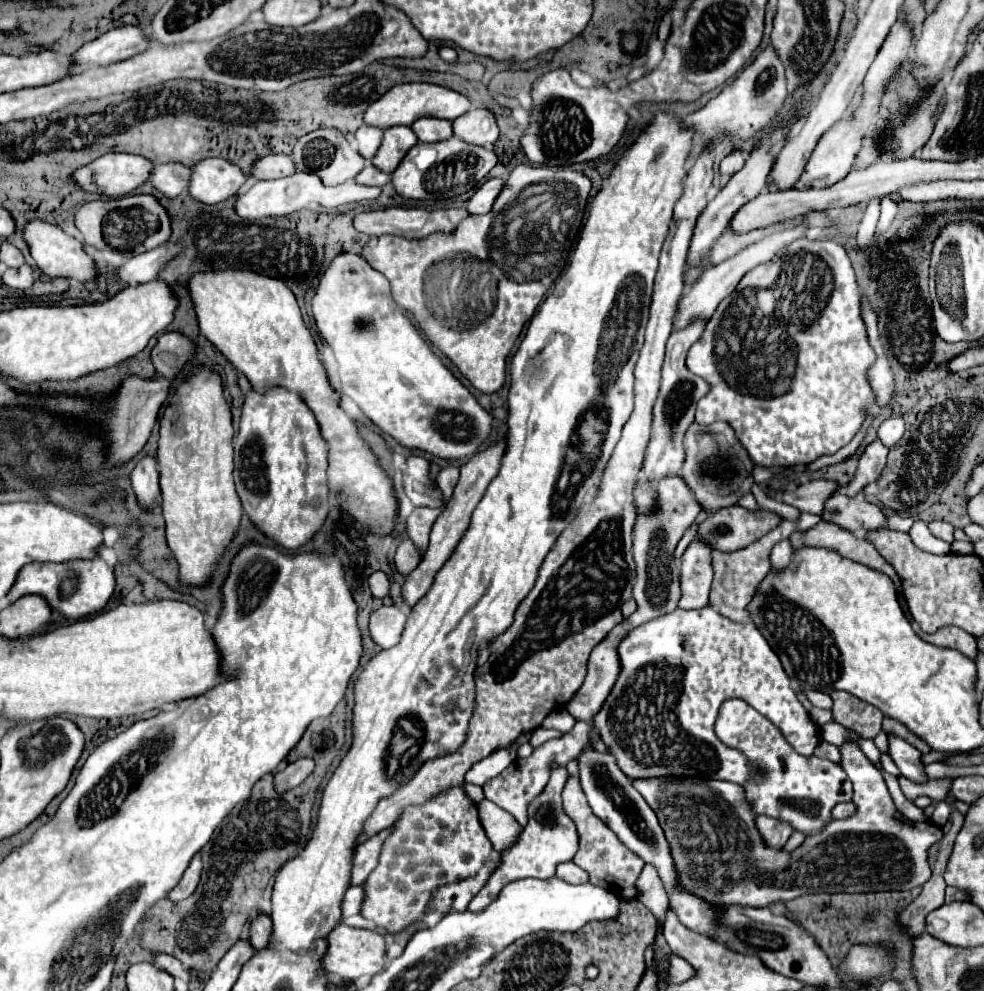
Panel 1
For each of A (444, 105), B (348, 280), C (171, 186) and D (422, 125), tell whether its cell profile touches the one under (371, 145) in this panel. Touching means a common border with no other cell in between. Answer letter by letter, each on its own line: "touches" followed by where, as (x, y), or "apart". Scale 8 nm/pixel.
A: touches (374, 125)
B: apart
C: apart
D: apart

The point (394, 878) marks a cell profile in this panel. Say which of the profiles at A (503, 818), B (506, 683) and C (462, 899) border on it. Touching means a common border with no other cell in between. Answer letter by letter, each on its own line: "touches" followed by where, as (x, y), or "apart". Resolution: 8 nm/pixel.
A: touches (484, 830)
B: touches (424, 799)
C: touches (456, 882)

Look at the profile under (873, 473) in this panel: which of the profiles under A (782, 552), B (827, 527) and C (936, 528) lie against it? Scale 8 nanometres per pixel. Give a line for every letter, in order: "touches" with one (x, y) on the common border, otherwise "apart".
A: apart
B: apart
C: apart

